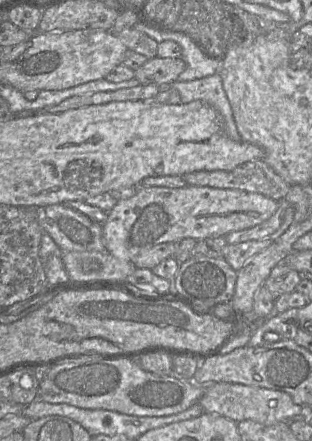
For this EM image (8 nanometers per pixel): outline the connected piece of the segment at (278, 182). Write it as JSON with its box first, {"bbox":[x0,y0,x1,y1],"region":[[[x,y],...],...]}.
{"bbox":[183,159,291,201],"region":[[[264,159],[245,162],[231,171],[195,171],[183,178],[187,185],[244,190],[276,201],[284,198],[291,187]]]}

